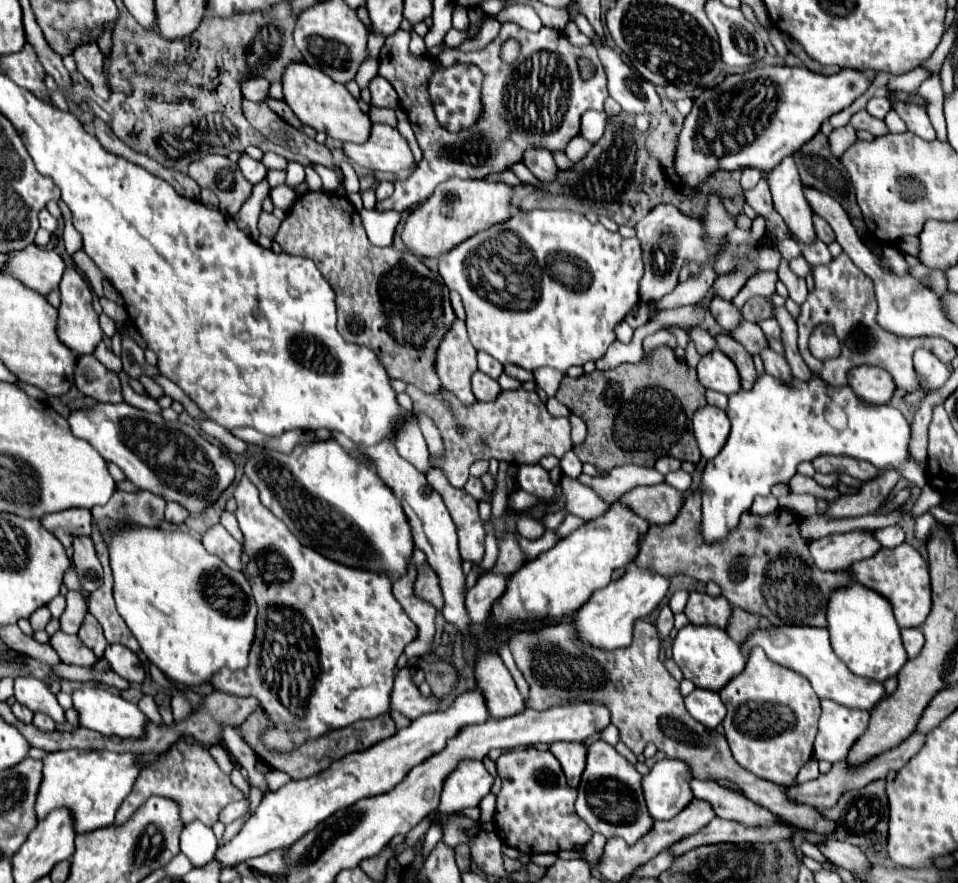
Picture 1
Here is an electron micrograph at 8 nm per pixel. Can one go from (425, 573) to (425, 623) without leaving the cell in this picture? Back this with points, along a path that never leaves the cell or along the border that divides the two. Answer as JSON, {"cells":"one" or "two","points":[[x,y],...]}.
{"cells":"two","points":[[416,566],[414,594],[418,598],[421,598],[423,601],[427,601],[427,603],[433,605],[433,607],[438,612]]}

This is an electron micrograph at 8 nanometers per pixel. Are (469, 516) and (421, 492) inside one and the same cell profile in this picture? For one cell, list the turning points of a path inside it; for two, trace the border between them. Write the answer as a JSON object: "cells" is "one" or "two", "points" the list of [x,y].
{"cells":"two","points":[[426,474],[428,484],[443,498],[453,523],[456,525],[458,548],[462,560]]}

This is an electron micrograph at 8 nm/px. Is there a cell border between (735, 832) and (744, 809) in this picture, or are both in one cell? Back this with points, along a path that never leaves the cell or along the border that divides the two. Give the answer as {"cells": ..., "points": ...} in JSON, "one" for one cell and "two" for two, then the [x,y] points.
{"cells":"two","points":[[716,816],[720,817],[721,819],[736,821],[746,826],[758,828],[774,826],[774,824],[776,823],[781,824]]}

